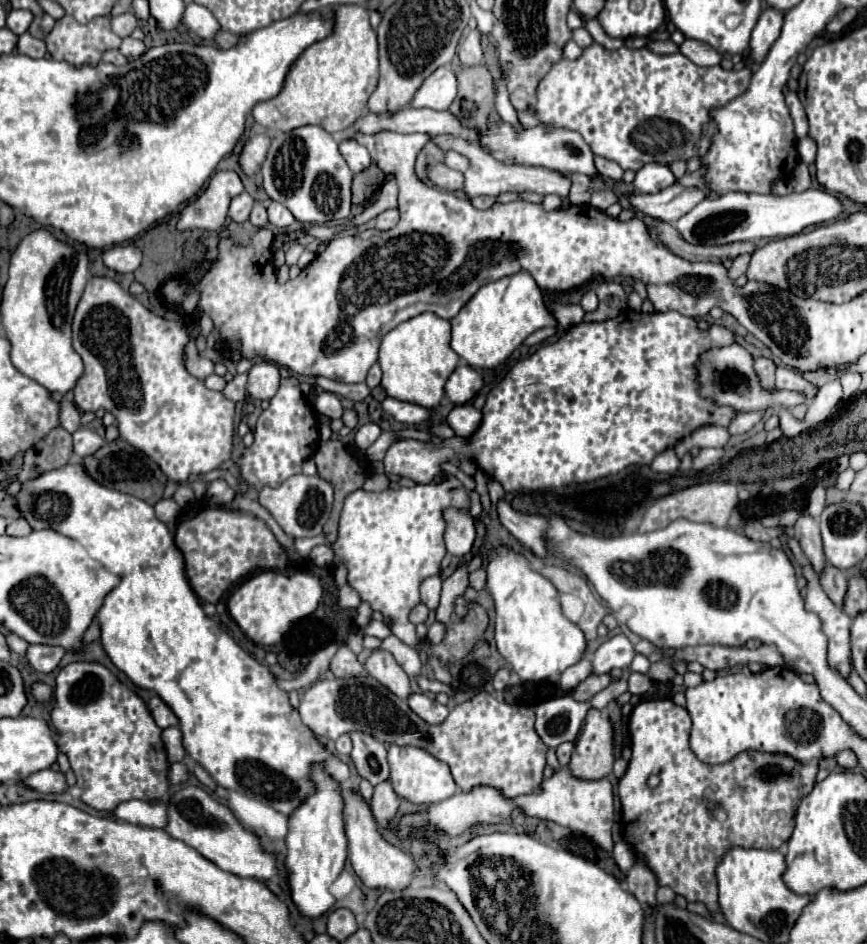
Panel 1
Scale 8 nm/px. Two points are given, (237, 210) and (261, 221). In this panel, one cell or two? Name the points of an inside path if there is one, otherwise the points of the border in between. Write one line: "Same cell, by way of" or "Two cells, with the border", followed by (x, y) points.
Two cells, with the border (249, 220), (249, 215), (251, 214), (253, 205), (256, 203), (256, 201)

